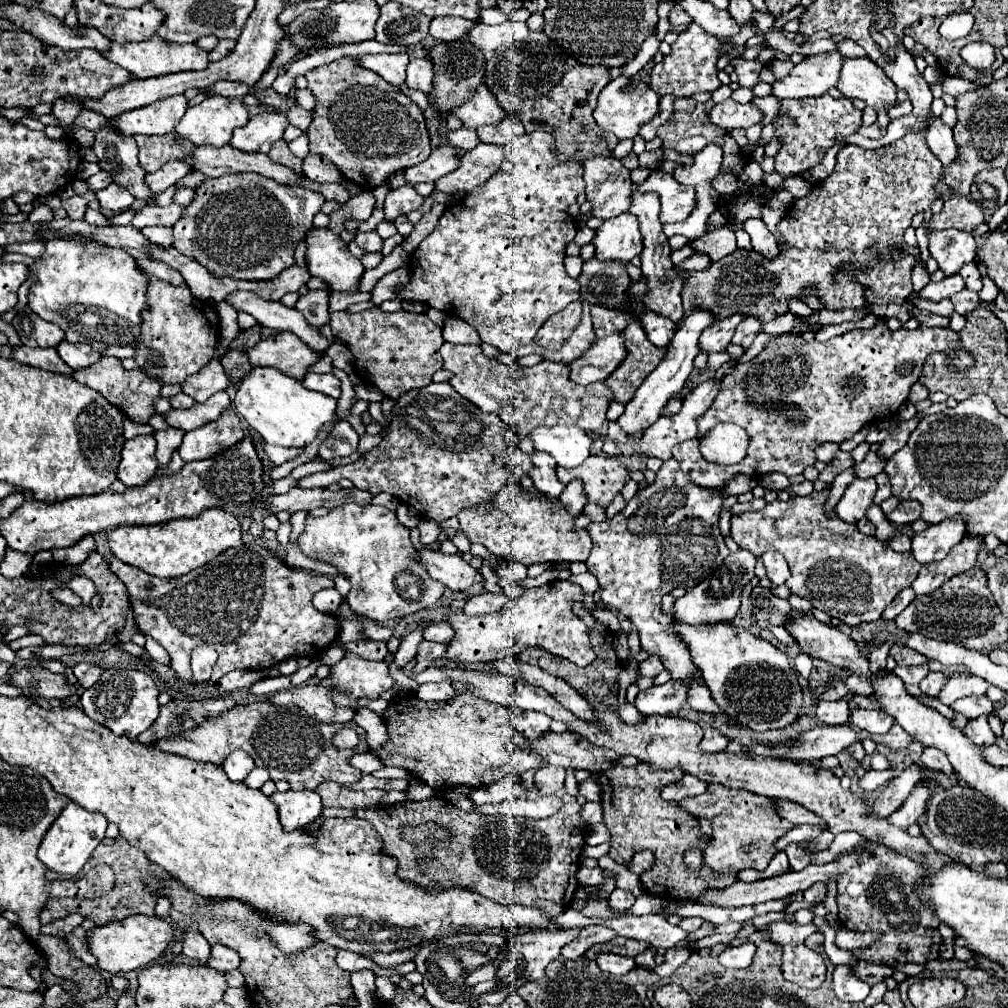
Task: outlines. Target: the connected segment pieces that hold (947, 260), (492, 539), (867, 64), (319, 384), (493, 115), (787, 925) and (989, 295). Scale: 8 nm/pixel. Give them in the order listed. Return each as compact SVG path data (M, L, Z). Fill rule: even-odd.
M925 228L925 234L929 238L929 252L931 256L937 260L939 268L951 276L951 274L959 274L959 270L967 264L975 260L975 238L969 232L963 230L933 230L933 228Z
M505 486L493 498L495 508L489 514L477 514L471 508L457 514L461 530L469 542L483 544L497 556L507 560L517 560L521 564L535 562L585 562L591 550L591 538L587 530L577 532L573 518L557 500L539 500L535 496L523 494L521 486Z
M845 58L837 88L851 100L863 100L875 112L897 104L897 86L869 58Z
M307 374L303 378L303 386L315 392L323 392L333 398L341 396L341 380L335 378L333 374Z
M481 82L479 90L475 90L475 94L469 98L469 102L463 102L463 106L457 106L453 110L453 114L457 118L461 118L461 122L465 126L477 128L481 124L497 124L505 112L499 106L497 98L487 88L487 84Z
M771 922L761 928L773 944L783 948L783 978L803 988L817 988L825 980L826 965L823 958L804 946L804 940L817 932L813 924L799 926L795 922Z
M983 276L983 288L979 290L979 298L983 302L993 302L997 294L999 294L999 288L995 286L995 282L991 282L989 276Z

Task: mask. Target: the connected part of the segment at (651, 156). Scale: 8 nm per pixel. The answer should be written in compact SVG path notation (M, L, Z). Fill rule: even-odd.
M645 150L643 154L639 154L639 164L641 166L647 166L651 170L659 170L661 168L661 162L663 162L663 154L661 150Z

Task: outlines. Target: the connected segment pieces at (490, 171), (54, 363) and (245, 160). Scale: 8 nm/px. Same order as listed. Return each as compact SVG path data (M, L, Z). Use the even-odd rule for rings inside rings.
M477 144L473 150L461 156L461 164L457 170L449 172L447 176L435 182L435 190L447 194L471 192L475 186L481 186L483 182L487 182L489 176L493 176L499 170L503 158L505 158L503 146Z
M17 346L13 348L13 358L21 364L29 364L29 366L35 366L35 368L43 368L43 370L49 370L49 372L59 372L59 374L67 374L71 376L73 370L69 366L65 366L65 362L59 358L57 350L55 348L29 348L29 346Z
M199 146L193 150L191 158L187 158L193 170L203 172L207 178L217 178L231 172L257 172L261 176L273 178L289 188L303 188L305 176L295 174L295 170L287 170L287 166L279 166L271 162L267 154L249 154L227 146Z

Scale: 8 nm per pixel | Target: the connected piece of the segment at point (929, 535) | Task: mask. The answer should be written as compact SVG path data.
M949 518L939 522L937 526L929 526L927 530L915 534L911 552L921 564L943 560L949 550L959 544L965 536L967 524L963 522L963 518Z

